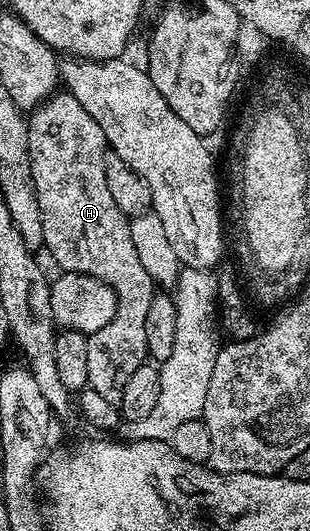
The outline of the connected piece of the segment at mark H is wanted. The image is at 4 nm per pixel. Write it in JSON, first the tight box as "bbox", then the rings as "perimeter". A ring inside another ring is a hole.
{"bbox":[27,89,154,404],"perimeter":[[[66,89],[57,90],[49,99],[44,100],[27,116],[28,148],[30,149],[30,173],[34,177],[34,193],[38,197],[38,209],[42,209],[42,233],[44,247],[52,254],[54,262],[60,266],[61,272],[73,271],[83,275],[93,275],[100,279],[116,294],[116,312],[108,325],[102,325],[94,334],[88,336],[86,345],[86,369],[88,370],[88,386],[112,403],[119,404],[122,389],[126,381],[130,381],[130,373],[138,369],[149,358],[148,334],[146,333],[146,312],[150,310],[150,301],[154,294],[154,284],[150,273],[142,266],[138,257],[138,249],[134,249],[134,240],[130,238],[130,219],[118,209],[106,185],[106,165],[104,152],[106,144],[104,134],[78,105],[78,97],[74,97]]]}

